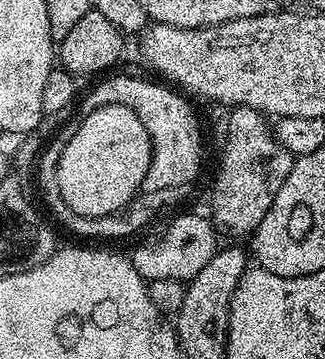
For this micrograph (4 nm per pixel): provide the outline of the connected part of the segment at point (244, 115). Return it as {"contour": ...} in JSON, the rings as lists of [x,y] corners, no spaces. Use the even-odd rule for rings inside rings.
{"contour":[[[237,106],[228,113],[227,119],[229,132],[221,144],[223,155],[219,158],[219,171],[209,191],[211,218],[220,231],[250,236],[257,224],[261,224],[265,212],[269,212],[269,204],[273,204],[277,192],[281,192],[281,184],[285,184],[285,176],[289,176],[296,155],[290,154],[276,140],[263,111]]]}

